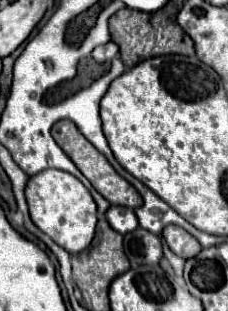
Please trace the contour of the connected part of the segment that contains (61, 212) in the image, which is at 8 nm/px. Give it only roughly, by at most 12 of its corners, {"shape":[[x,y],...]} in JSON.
{"shape":[[59,169],[29,179],[33,223],[71,255],[89,247],[97,205]]}

